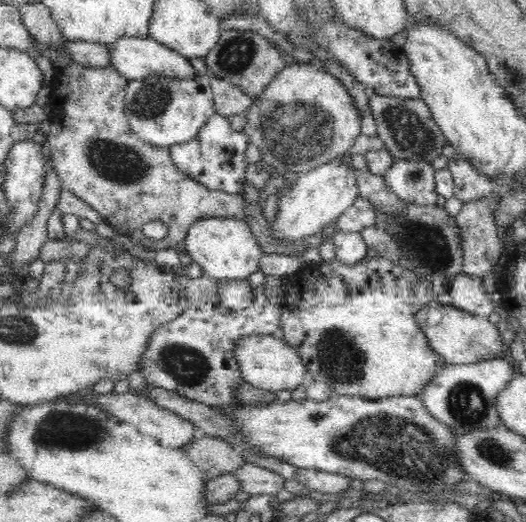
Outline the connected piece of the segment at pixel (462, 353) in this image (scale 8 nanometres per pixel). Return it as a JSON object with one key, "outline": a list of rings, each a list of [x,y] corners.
{"outline":[[[428,304],[418,312],[419,327],[425,330],[430,345],[437,350],[440,359],[447,364],[470,365],[510,357],[510,346],[504,342],[504,334],[498,330],[493,317],[477,316],[454,305]]]}

